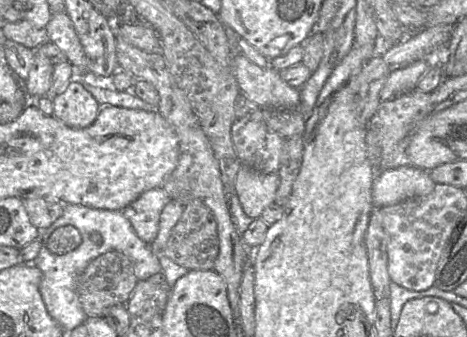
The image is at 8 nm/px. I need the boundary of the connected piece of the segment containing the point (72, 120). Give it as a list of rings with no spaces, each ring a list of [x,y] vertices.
[[[78,77],[72,79],[62,92],[50,96],[53,100],[54,113],[52,115],[74,128],[90,126],[96,120],[102,107]]]

